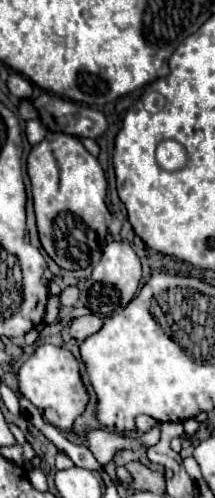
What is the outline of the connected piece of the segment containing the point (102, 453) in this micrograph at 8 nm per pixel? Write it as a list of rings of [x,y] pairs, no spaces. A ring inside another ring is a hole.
[[[154,426],[150,432],[144,432],[140,436],[126,436],[122,432],[114,432],[108,428],[94,428],[84,434],[84,446],[94,454],[96,460],[106,464],[108,460],[114,460],[116,452],[150,446],[156,444],[158,438],[160,438],[158,426]]]

